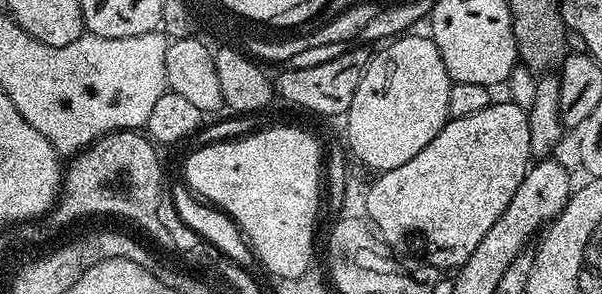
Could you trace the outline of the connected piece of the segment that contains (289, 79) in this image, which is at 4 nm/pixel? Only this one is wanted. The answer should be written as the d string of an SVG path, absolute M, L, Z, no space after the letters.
M350 46L344 53L334 60L326 61L315 68L292 71L283 70L281 76L275 79L275 91L289 103L302 107L305 111L314 111L317 115L344 116L351 105L351 97L355 97L355 89L359 89L359 81L365 72L365 66L370 61L371 51L368 46Z

